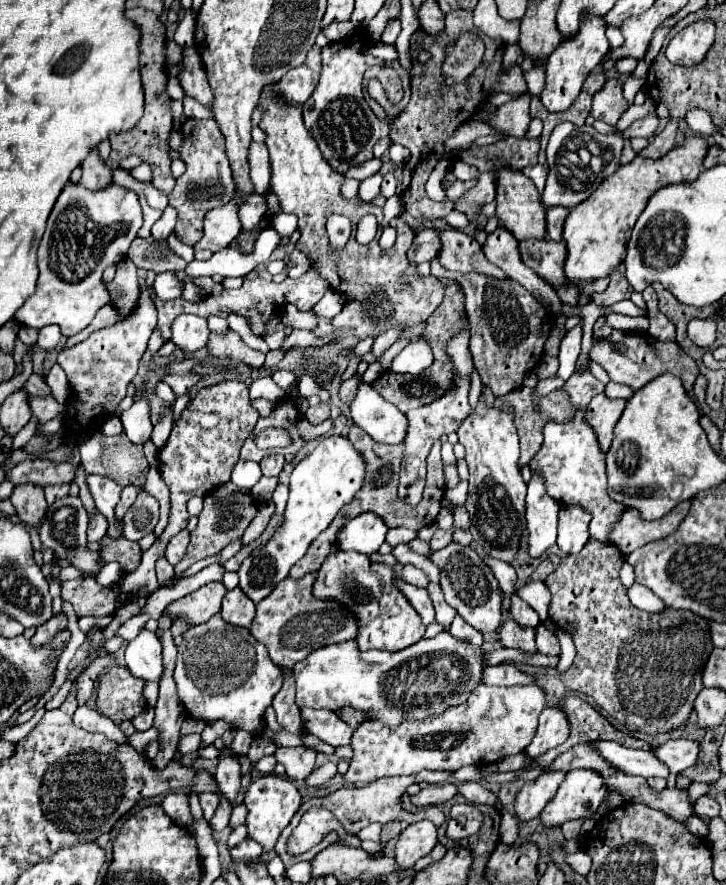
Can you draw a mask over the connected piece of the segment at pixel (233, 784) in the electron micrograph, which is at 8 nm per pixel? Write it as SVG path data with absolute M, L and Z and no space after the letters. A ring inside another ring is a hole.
M224 748L220 752L220 764L216 770L216 784L222 796L226 796L226 800L230 804L236 802L236 796L240 792L240 764L238 758L232 756L232 752L228 748Z

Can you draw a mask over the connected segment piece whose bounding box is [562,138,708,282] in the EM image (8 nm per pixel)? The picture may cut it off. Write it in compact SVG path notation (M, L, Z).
M686 138L684 146L670 150L660 160L646 160L646 158L636 156L628 166L620 166L612 176L608 176L594 190L594 194L590 194L590 198L586 198L586 202L580 202L578 206L574 206L574 210L568 214L568 218L564 222L564 234L562 236L564 236L566 248L568 248L568 256L566 256L566 262L564 262L564 276L570 282L588 282L588 280L606 278L610 272L614 272L624 260L626 242L630 240L630 232L632 232L638 216L646 208L650 194L654 194L662 186L692 182L702 172L702 160L704 160L706 152L708 152L708 146L706 146L704 138Z

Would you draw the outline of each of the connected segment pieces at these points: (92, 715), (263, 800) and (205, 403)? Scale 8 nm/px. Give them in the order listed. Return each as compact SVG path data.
M80 706L74 712L74 724L78 728L84 728L86 732L100 732L114 742L122 742L122 744L126 742L126 736L120 732L120 728L114 722L110 722L110 718L98 714L96 710L92 710L88 706Z
M276 774L260 776L244 792L244 806L248 810L248 816L246 816L248 836L252 840L256 840L258 844L262 844L264 852L274 850L274 844L276 844L280 832L290 824L290 820L298 812L300 804L302 804L302 796L290 780L286 780L282 776L276 776Z
M238 380L220 382L216 386L202 388L196 394L196 398L186 406L182 418L174 424L170 440L164 444L164 448L160 448L160 474L172 492L170 524L166 526L162 538L142 554L138 570L124 574L116 584L112 584L112 590L128 592L132 596L144 596L160 586L156 580L154 564L158 556L164 554L166 542L186 528L190 518L186 502L192 496L206 496L208 492L230 480L232 468L240 458L240 448L244 440L252 434L257 420L258 412L250 406L248 388L244 392L244 384Z

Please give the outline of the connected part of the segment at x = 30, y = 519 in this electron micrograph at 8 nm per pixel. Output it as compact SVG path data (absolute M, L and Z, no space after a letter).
M14 486L10 502L24 524L40 524L48 510L44 490L40 486Z

